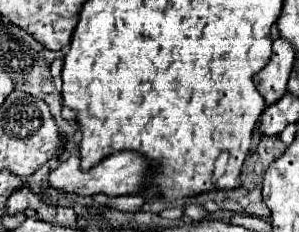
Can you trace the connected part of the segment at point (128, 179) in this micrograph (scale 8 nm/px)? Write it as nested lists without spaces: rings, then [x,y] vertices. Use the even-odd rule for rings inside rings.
[[[116,152],[114,156],[104,158],[100,164],[96,164],[88,172],[80,170],[80,158],[78,154],[72,154],[66,162],[62,162],[56,170],[50,172],[48,186],[60,192],[70,192],[78,196],[94,196],[94,194],[126,196],[126,194],[138,194],[144,188],[146,178],[148,178],[148,160],[138,156],[136,152]]]

